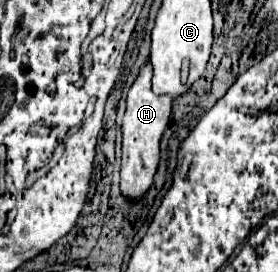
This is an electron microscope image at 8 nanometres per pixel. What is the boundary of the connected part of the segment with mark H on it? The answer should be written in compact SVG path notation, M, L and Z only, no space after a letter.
M150 60L140 68L134 84L128 90L126 98L126 114L122 120L122 194L138 200L144 196L144 192L152 186L152 176L158 168L158 158L160 158L160 138L162 132L168 126L170 120L170 108L172 108L172 98L170 96L158 96L150 88L152 80L152 68Z

